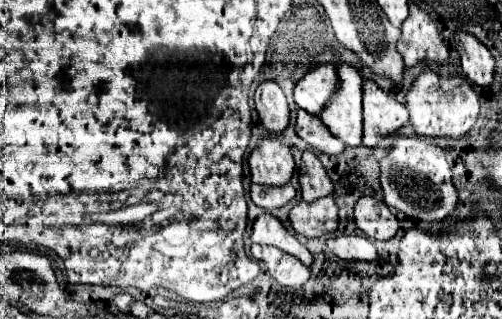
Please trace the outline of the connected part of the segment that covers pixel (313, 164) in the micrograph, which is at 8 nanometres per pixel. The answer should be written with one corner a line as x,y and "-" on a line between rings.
304,151
300,169
298,169
298,181
300,181
300,193
306,203
316,201
320,197
326,197
334,191
334,183
326,175
324,165
316,157
314,151

